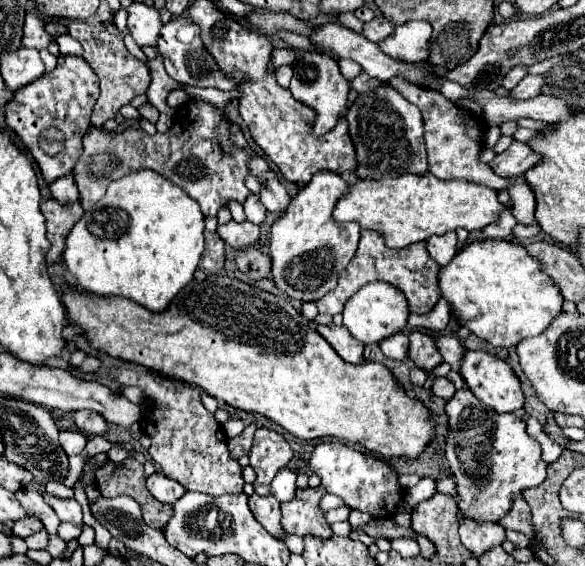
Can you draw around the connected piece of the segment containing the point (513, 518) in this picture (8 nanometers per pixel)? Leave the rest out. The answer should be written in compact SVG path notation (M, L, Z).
M517 496L513 500L513 506L509 510L507 516L503 516L503 520L499 522L501 526L509 528L509 530L517 530L523 532L527 538L531 538L531 548L533 548L533 526L531 526L531 512L529 512L529 504L525 502L523 496Z

